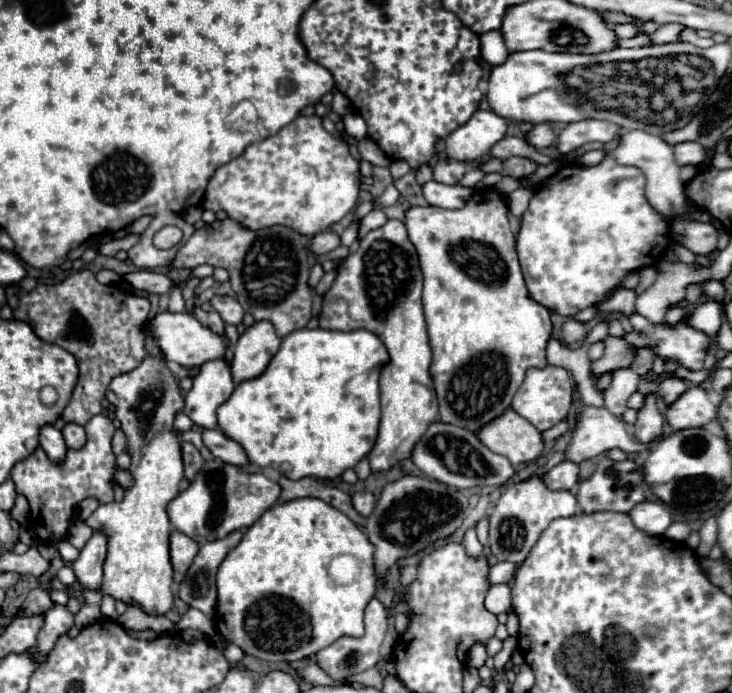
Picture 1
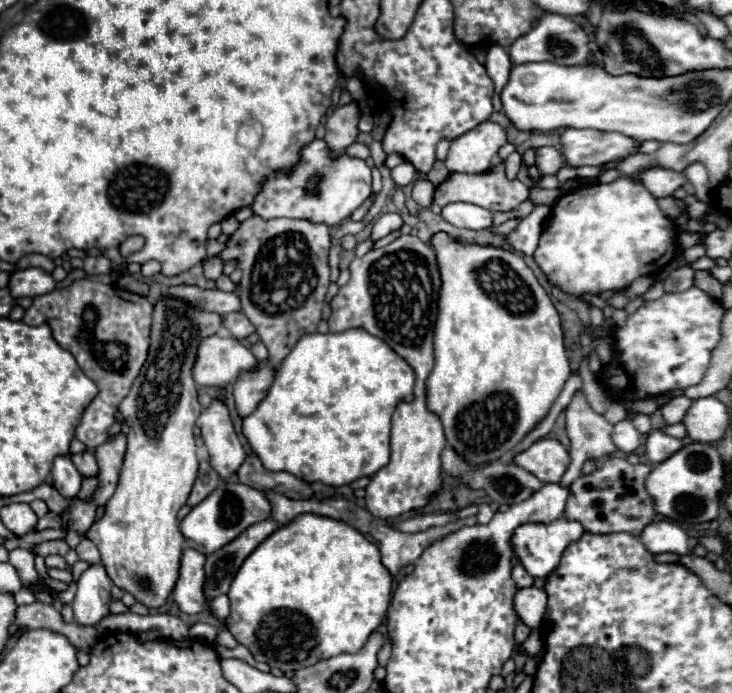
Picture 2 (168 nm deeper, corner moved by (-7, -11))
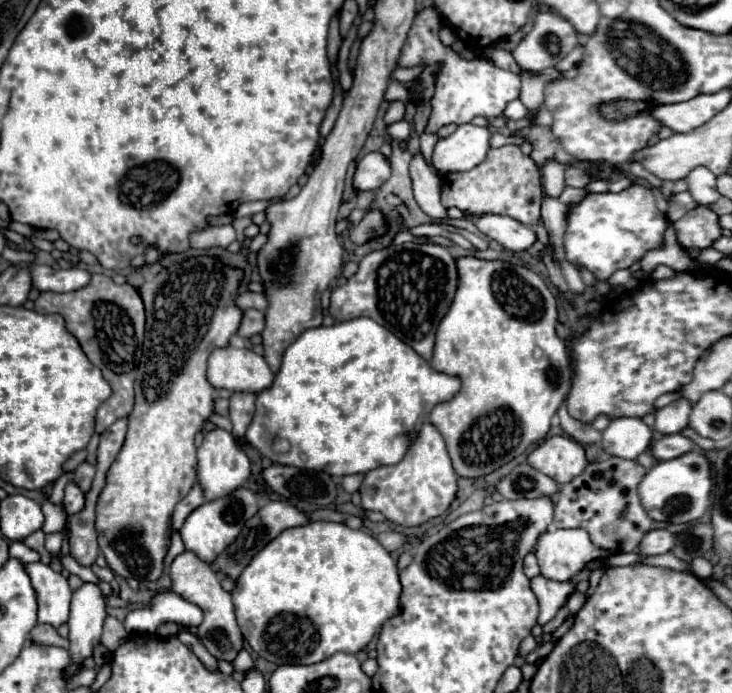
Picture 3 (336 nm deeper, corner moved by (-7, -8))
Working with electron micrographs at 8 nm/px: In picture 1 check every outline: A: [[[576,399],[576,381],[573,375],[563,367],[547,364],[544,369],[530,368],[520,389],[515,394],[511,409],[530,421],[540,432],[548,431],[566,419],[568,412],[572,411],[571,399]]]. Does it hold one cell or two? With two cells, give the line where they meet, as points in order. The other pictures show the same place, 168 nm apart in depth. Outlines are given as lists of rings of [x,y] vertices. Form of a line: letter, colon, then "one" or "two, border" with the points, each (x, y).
A: one

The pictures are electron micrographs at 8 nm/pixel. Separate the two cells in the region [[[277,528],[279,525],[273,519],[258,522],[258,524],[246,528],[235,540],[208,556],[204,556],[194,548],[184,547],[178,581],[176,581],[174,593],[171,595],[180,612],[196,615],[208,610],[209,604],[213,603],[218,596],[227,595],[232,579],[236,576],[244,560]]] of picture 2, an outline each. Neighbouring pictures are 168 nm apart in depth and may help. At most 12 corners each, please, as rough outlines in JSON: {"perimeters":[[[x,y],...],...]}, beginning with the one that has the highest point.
{"perimeters":[[[258,522],[206,556],[208,604],[227,595],[244,560],[277,528]],[[183,548],[171,595],[181,613],[209,609],[203,594],[206,556]]]}

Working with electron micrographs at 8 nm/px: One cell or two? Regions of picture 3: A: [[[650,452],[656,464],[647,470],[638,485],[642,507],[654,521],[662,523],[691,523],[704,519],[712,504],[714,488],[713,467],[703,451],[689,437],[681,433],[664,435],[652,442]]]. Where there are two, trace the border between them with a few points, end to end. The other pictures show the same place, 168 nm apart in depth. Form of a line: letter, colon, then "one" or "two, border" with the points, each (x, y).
A: two, border (695, 448), (674, 458), (656, 461)

